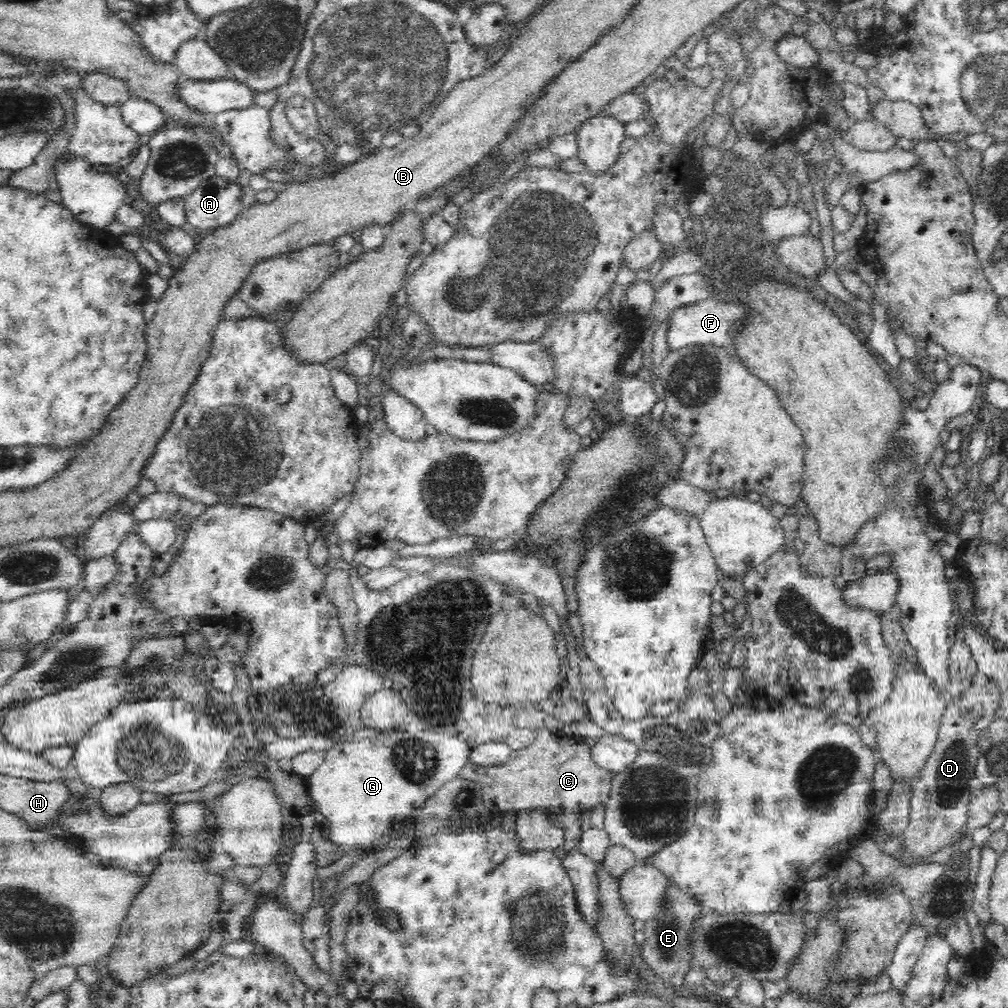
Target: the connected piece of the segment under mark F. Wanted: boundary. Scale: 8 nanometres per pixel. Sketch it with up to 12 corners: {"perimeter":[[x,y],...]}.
{"perimeter":[[720,298],[683,305],[671,314],[671,351],[731,342],[743,309]]}

